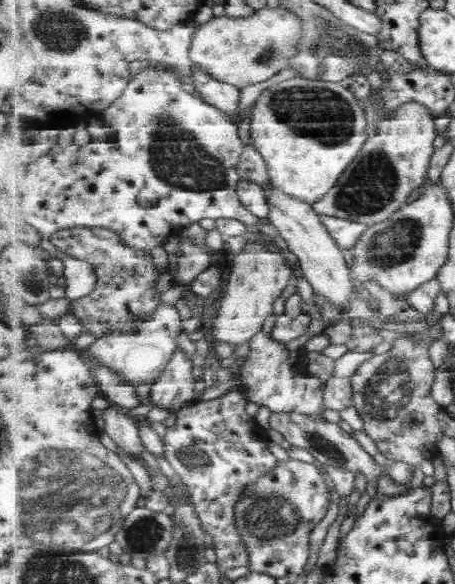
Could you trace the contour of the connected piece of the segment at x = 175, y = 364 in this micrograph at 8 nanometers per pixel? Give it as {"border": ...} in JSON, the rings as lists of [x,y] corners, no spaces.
{"border":[[[178,348],[161,373],[161,378],[150,388],[150,401],[155,408],[178,414],[181,408],[198,398],[195,390],[192,360]]]}

